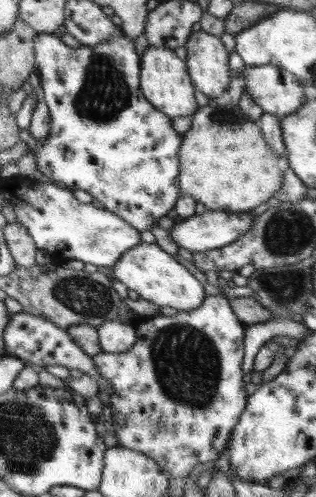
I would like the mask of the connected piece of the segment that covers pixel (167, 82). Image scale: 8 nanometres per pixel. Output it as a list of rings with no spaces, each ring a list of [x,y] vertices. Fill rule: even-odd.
[[[150,46],[141,56],[142,60],[142,89],[143,95],[164,114],[172,119],[177,116],[192,116],[196,112],[196,98],[194,98],[194,87],[188,74],[186,64],[178,58],[177,54],[170,48],[163,46]]]

